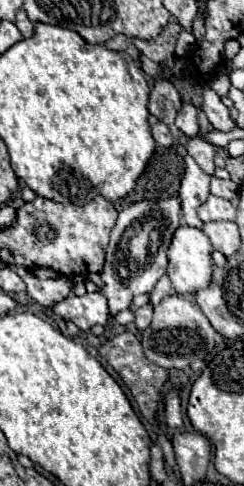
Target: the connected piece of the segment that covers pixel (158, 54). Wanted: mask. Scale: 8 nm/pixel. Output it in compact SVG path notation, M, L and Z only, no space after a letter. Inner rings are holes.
M173 20L173 22L169 22L163 28L163 32L157 38L153 38L153 40L139 40L139 38L135 38L133 44L137 46L137 50L141 54L151 58L153 62L163 62L165 58L175 54L175 44L177 44L179 30L181 30L181 26Z

